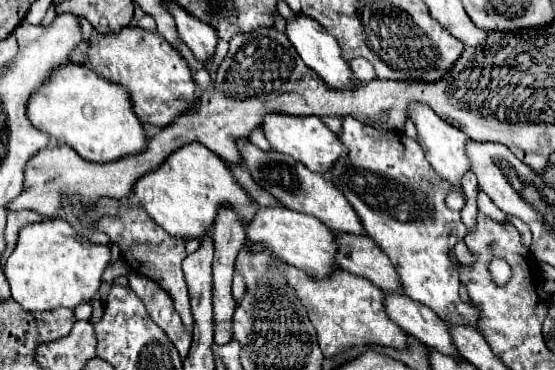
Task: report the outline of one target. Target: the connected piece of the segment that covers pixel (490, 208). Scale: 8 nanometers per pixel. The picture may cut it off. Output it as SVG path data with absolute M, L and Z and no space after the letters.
M482 190L478 192L478 210L480 210L482 214L486 214L486 216L492 216L494 220L498 220L498 222L502 222L502 224L508 224L508 216L506 216L502 210L498 210Z

